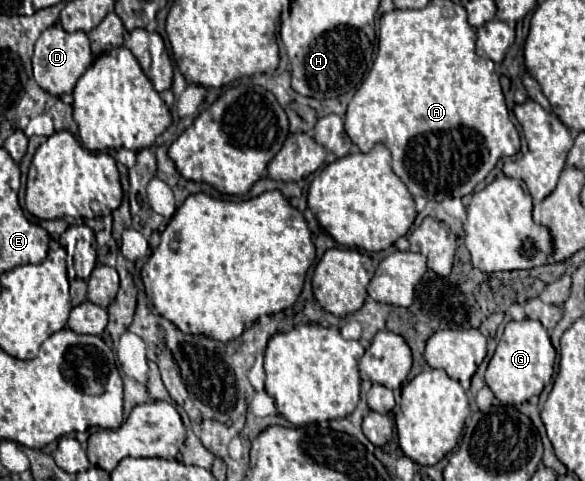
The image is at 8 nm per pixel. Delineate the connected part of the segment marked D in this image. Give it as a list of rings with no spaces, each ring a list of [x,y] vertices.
[[[60,23],[48,27],[40,39],[36,41],[34,57],[32,57],[32,67],[34,67],[34,79],[42,89],[46,89],[52,95],[62,95],[62,93],[72,93],[74,83],[86,73],[90,63],[94,61],[92,51],[90,51],[90,41],[84,31],[76,33],[66,33]]]

